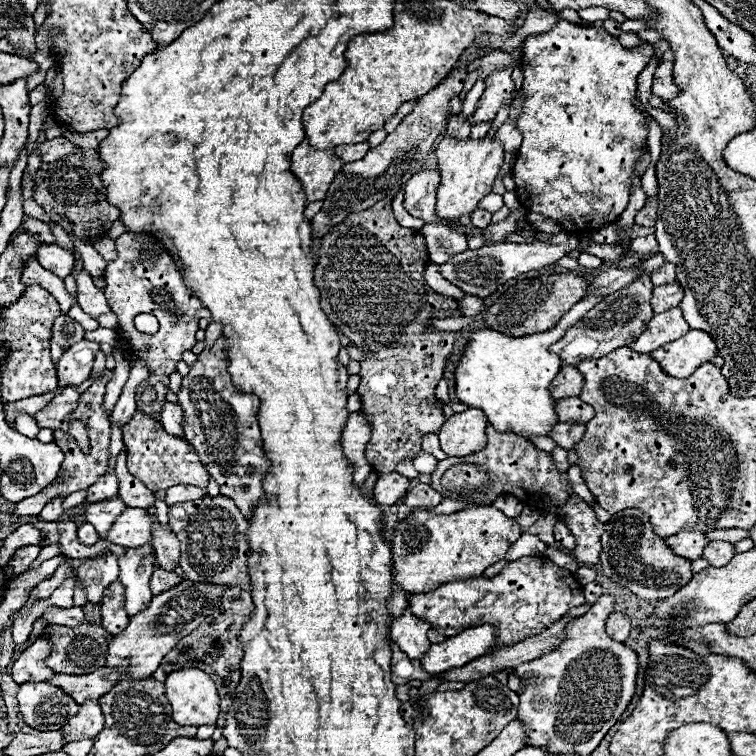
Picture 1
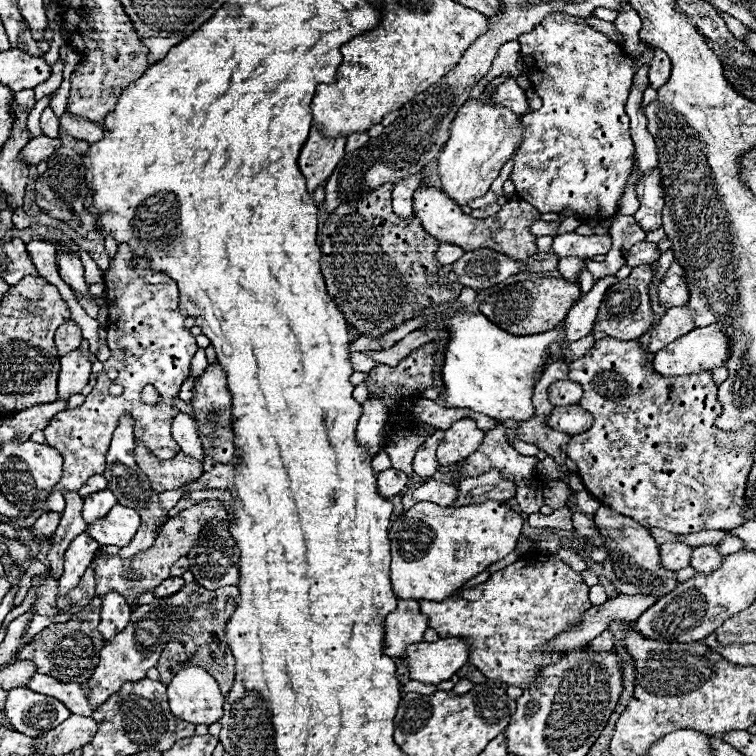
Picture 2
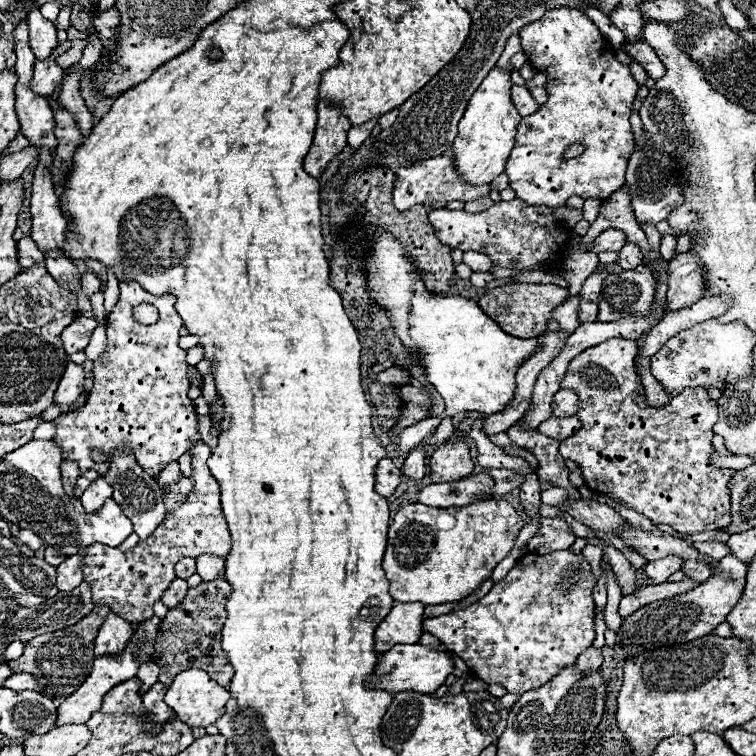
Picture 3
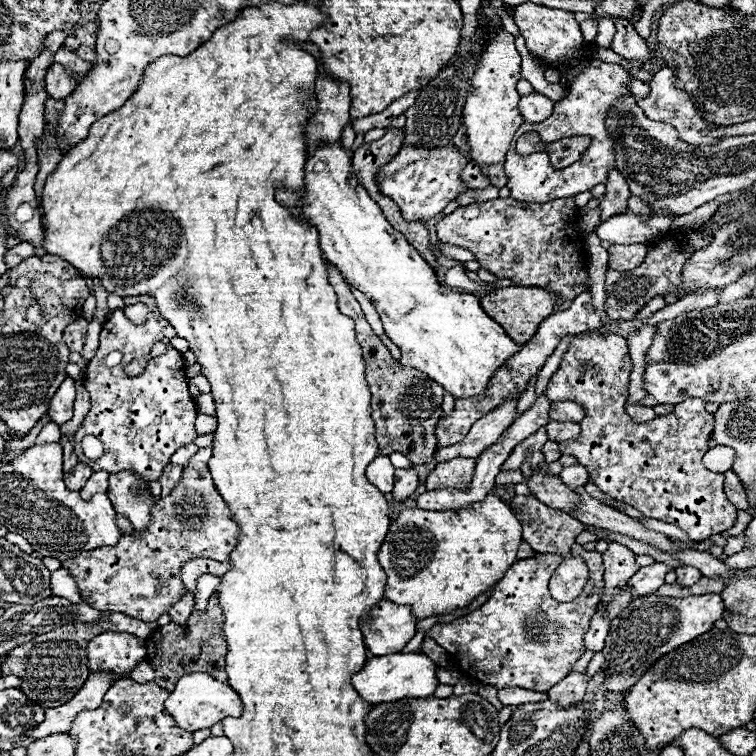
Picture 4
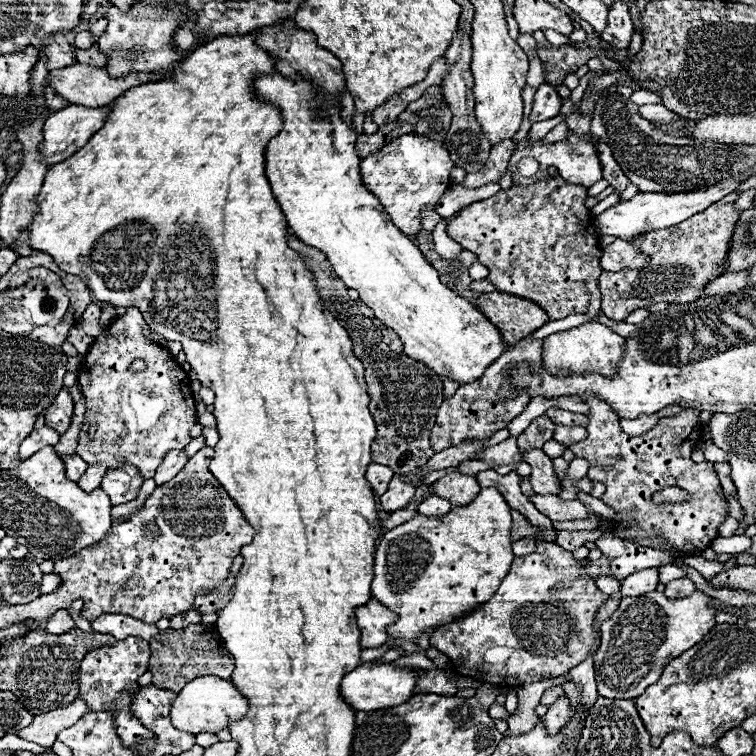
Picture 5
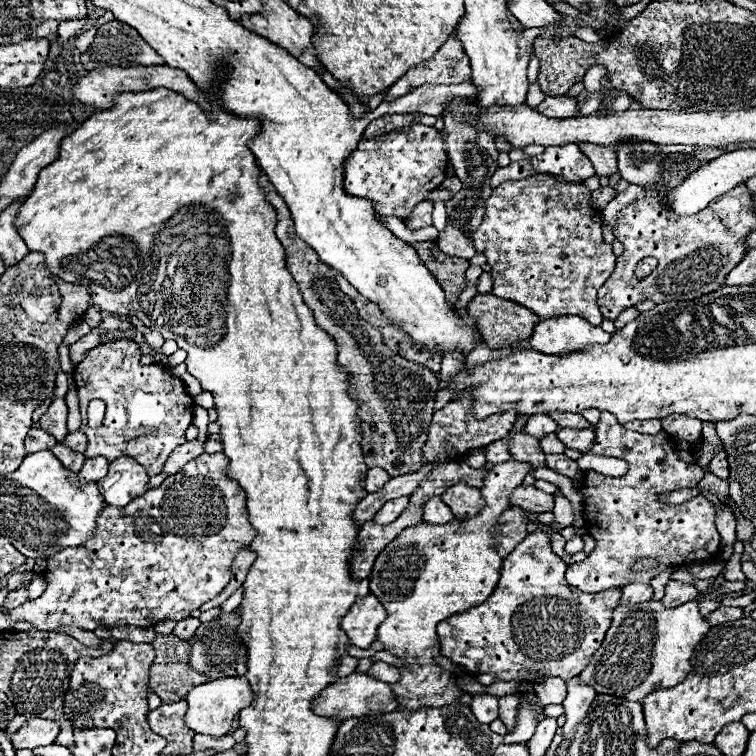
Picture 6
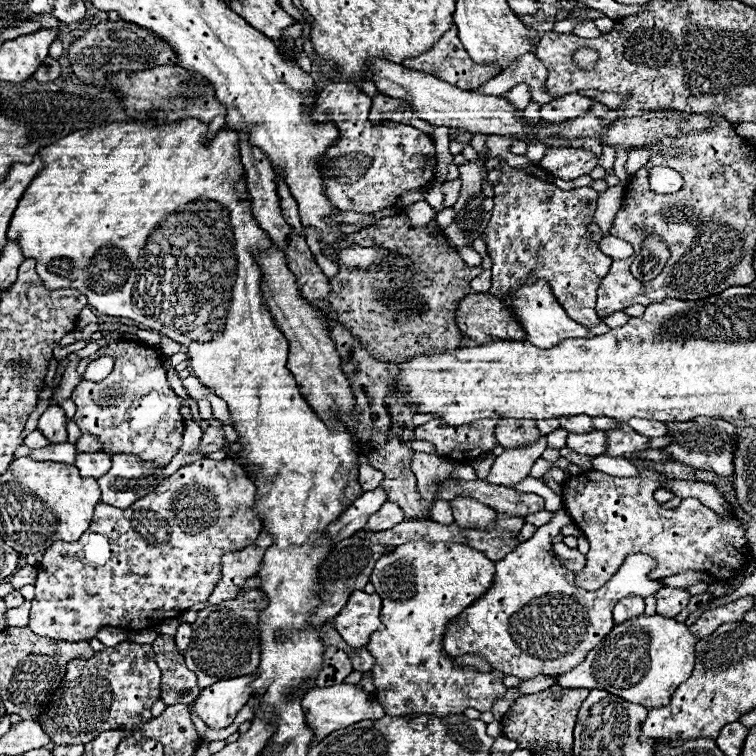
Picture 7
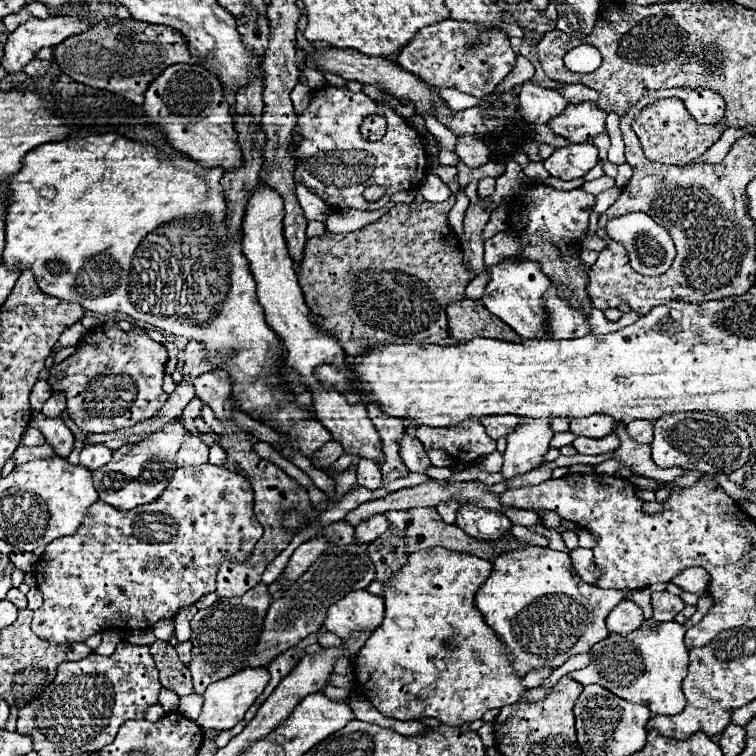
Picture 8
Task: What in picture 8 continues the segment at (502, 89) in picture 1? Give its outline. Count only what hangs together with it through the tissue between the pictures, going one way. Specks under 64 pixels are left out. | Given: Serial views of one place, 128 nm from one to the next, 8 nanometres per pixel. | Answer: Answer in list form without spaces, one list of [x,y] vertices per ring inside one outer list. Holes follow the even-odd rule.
[[[582,102],[582,104],[568,104],[568,108],[552,118],[548,122],[548,128],[566,138],[570,144],[572,142],[590,142],[594,136],[604,134],[606,114],[598,110],[592,102]]]

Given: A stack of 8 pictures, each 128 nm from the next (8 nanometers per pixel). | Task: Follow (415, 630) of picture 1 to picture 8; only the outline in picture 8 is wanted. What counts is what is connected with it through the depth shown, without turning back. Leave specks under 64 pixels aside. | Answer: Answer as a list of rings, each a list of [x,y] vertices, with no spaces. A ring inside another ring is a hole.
[[[354,590],[336,602],[324,620],[324,628],[340,638],[352,630],[376,630],[384,618],[384,598],[366,590]]]

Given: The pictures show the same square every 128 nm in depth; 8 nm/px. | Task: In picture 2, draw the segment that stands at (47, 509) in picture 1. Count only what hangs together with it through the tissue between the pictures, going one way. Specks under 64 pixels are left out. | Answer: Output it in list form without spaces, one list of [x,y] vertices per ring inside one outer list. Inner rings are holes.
[[[50,512],[50,514],[42,514],[36,522],[34,522],[34,526],[30,526],[30,536],[34,538],[34,540],[38,540],[38,536],[52,536],[54,532],[56,532],[56,528],[58,528],[58,522],[60,522],[60,514],[58,512]]]

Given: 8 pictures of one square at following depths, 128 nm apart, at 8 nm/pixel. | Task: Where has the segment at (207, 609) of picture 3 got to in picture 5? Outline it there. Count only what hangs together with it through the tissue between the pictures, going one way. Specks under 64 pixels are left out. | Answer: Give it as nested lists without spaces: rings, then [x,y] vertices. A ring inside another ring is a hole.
[[[192,624],[184,630],[164,630],[150,640],[150,672],[154,674],[154,686],[180,692],[190,680],[200,676],[220,676],[230,678],[234,672],[234,660],[222,656],[216,650],[216,642],[222,642],[216,634],[214,624]]]

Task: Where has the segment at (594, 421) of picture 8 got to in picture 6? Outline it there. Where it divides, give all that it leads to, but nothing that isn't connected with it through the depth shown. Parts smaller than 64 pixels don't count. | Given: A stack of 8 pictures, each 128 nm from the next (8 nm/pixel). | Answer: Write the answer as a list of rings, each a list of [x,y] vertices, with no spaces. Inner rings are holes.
[[[556,412],[556,414],[550,414],[550,418],[556,420],[560,428],[576,428],[576,430],[586,430],[586,428],[590,428],[590,422],[588,422],[582,414]]]

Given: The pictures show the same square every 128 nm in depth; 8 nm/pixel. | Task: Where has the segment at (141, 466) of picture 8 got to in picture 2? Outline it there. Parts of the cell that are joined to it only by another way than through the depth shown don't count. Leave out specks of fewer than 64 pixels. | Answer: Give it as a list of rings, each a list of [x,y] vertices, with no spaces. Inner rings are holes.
[[[122,416],[118,428],[114,430],[110,450],[106,454],[104,478],[108,480],[108,488],[116,494],[118,502],[128,506],[128,508],[132,508],[132,510],[136,510],[140,514],[140,520],[142,520],[140,530],[136,532],[132,542],[128,546],[124,546],[124,550],[120,550],[120,554],[118,554],[122,558],[132,558],[132,556],[136,556],[136,554],[140,554],[140,552],[144,552],[144,550],[148,550],[152,546],[156,528],[166,522],[166,510],[160,508],[158,492],[152,490],[152,486],[148,482],[148,476],[136,466],[136,460],[134,460],[134,436],[132,436],[132,420],[130,420],[130,416]]]

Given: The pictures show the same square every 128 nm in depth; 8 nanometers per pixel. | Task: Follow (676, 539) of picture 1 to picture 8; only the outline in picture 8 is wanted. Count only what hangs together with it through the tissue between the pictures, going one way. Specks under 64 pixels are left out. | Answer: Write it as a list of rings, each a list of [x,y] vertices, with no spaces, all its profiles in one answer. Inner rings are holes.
[[[624,600],[620,602],[606,618],[606,626],[608,626],[608,632],[610,634],[620,634],[620,636],[626,636],[626,634],[632,634],[636,628],[640,628],[644,624],[644,616],[642,616],[642,610],[630,602],[630,600]]]

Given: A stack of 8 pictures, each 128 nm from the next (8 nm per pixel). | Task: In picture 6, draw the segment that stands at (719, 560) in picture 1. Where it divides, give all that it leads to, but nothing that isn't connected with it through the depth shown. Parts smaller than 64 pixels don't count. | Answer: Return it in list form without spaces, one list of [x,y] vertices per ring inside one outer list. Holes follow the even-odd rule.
[[[670,580],[666,584],[666,596],[662,598],[662,602],[664,602],[664,606],[672,608],[672,606],[680,606],[684,602],[690,602],[696,596],[698,596],[698,590],[692,584],[682,584],[682,582]]]

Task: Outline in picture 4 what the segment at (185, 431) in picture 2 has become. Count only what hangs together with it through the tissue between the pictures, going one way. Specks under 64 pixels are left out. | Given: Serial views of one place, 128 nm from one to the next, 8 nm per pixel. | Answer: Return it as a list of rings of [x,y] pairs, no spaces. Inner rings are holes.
[[[206,446],[206,448],[200,448],[200,450],[190,458],[190,462],[184,466],[184,474],[182,474],[180,482],[176,484],[176,488],[174,488],[168,496],[156,500],[156,504],[154,504],[154,508],[152,508],[152,512],[150,512],[152,518],[150,518],[150,524],[148,524],[146,530],[134,530],[132,534],[122,534],[122,536],[120,536],[120,542],[118,542],[116,546],[102,546],[100,550],[88,550],[88,552],[84,552],[84,554],[80,554],[80,556],[68,560],[68,562],[62,562],[62,568],[66,568],[66,570],[70,572],[70,576],[76,580],[78,590],[80,590],[80,596],[82,596],[82,600],[84,600],[88,606],[92,606],[92,608],[96,608],[96,610],[100,610],[100,612],[122,612],[122,614],[128,614],[130,618],[140,618],[142,622],[156,622],[162,614],[168,614],[168,610],[186,594],[186,586],[182,584],[182,578],[180,578],[180,576],[182,576],[182,566],[184,566],[186,562],[190,562],[190,560],[194,560],[194,558],[210,558],[210,560],[226,562],[226,560],[230,558],[230,554],[232,554],[232,550],[236,548],[238,538],[240,538],[242,532],[240,532],[240,526],[232,520],[230,508],[224,504],[222,496],[218,494],[216,486],[212,484],[212,478],[210,478],[210,472],[208,472],[208,458],[210,458],[210,456],[212,456],[212,446]]]

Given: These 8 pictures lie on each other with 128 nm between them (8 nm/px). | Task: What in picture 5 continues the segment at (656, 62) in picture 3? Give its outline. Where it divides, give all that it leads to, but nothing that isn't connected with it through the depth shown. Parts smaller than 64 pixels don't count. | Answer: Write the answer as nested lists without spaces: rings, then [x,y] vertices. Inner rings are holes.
[[[614,2],[608,8],[608,24],[604,28],[604,32],[600,34],[610,46],[614,48],[626,48],[632,40],[634,28],[632,28],[632,20],[628,14],[628,6],[626,2]]]

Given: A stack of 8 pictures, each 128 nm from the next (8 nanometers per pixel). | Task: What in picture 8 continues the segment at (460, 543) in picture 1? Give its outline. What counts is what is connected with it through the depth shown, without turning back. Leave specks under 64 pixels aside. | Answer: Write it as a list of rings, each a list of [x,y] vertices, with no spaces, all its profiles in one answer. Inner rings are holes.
[[[520,418],[520,426],[506,436],[508,448],[502,466],[504,480],[538,468],[552,438],[554,432],[550,430],[550,418]],[[432,548],[412,554],[404,570],[384,584],[384,624],[374,630],[366,646],[354,658],[356,670],[352,674],[356,678],[356,692],[366,696],[374,708],[390,718],[404,722],[436,718],[448,726],[476,722],[486,710],[526,702],[524,692],[528,688],[512,670],[506,646],[500,644],[500,638],[480,638],[486,624],[474,606],[474,596],[490,572],[492,562],[446,548]]]

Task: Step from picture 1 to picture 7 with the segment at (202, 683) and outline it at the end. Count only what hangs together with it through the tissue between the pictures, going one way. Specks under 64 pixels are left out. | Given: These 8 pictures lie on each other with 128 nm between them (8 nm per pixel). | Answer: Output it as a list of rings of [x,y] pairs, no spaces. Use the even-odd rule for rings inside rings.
[[[256,674],[220,680],[200,692],[196,698],[196,714],[210,728],[226,728],[234,722],[236,714],[252,696],[250,684],[256,680]]]

